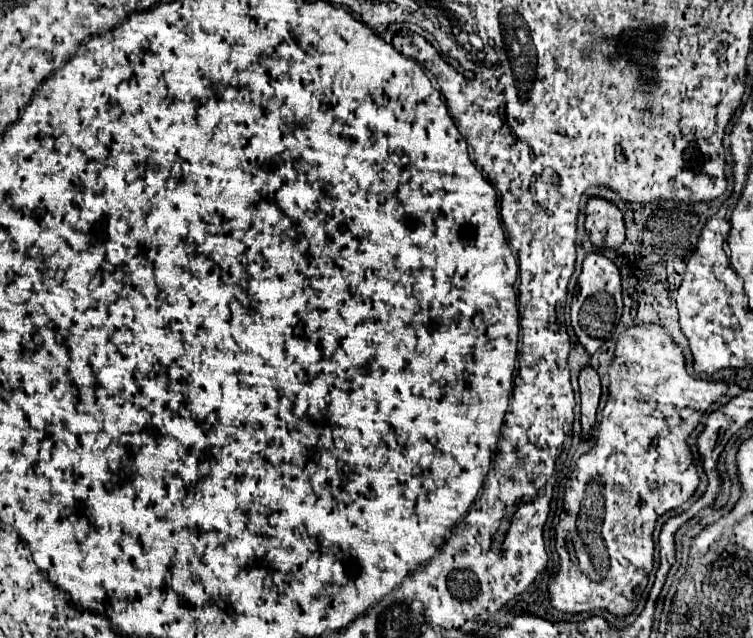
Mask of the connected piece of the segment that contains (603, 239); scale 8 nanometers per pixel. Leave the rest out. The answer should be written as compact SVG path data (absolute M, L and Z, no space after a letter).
M602 196L588 198L584 228L594 246L618 248L626 240L620 208Z

